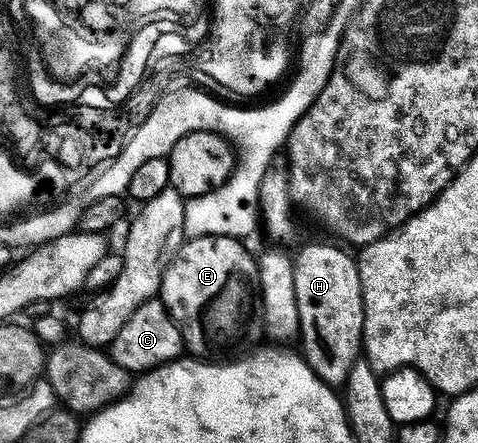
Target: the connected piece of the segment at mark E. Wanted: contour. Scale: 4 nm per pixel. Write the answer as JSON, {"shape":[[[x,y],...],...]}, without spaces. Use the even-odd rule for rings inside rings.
{"shape":[[[216,235],[212,237],[193,238],[182,245],[168,263],[167,270],[164,272],[163,287],[161,292],[161,300],[165,308],[170,311],[171,317],[175,320],[179,327],[179,336],[183,339],[186,352],[195,359],[242,359],[252,352],[251,349],[259,340],[263,341],[264,334],[264,318],[263,318],[263,295],[260,292],[259,283],[259,261],[257,257],[246,249],[244,242],[238,237],[229,237],[226,235]]]}

